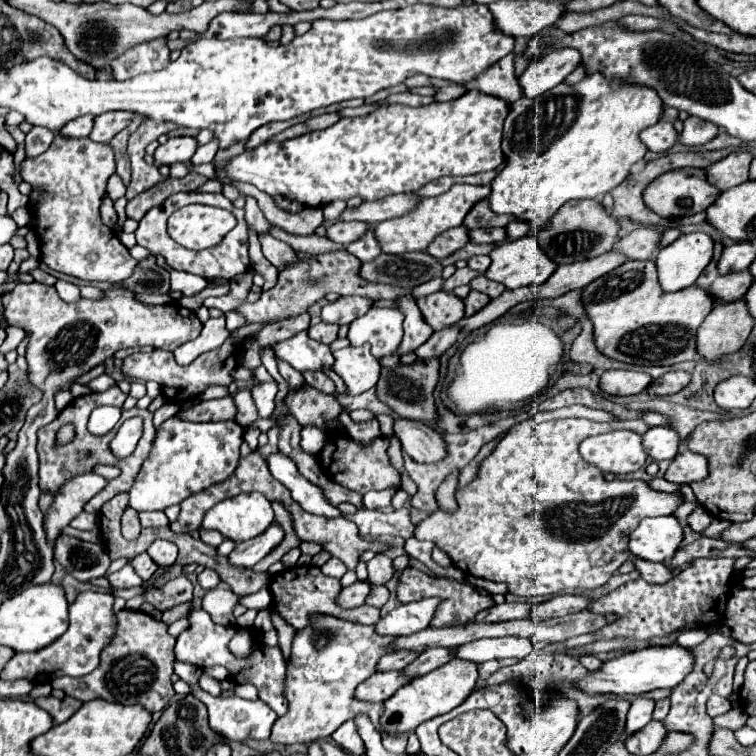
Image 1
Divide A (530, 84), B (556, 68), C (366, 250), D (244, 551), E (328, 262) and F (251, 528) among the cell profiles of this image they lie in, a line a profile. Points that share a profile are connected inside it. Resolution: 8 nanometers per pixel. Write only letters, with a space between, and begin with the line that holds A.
A B
C
D
E
F

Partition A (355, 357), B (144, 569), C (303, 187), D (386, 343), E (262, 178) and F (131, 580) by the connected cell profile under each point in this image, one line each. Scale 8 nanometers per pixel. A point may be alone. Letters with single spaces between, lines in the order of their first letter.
A
B
C E
D
F

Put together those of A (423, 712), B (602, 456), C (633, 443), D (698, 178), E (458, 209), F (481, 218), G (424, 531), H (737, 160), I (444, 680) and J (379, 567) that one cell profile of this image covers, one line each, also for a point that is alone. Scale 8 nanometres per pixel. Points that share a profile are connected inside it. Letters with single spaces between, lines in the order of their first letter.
A I
B C
D
E
F
G
H
J

